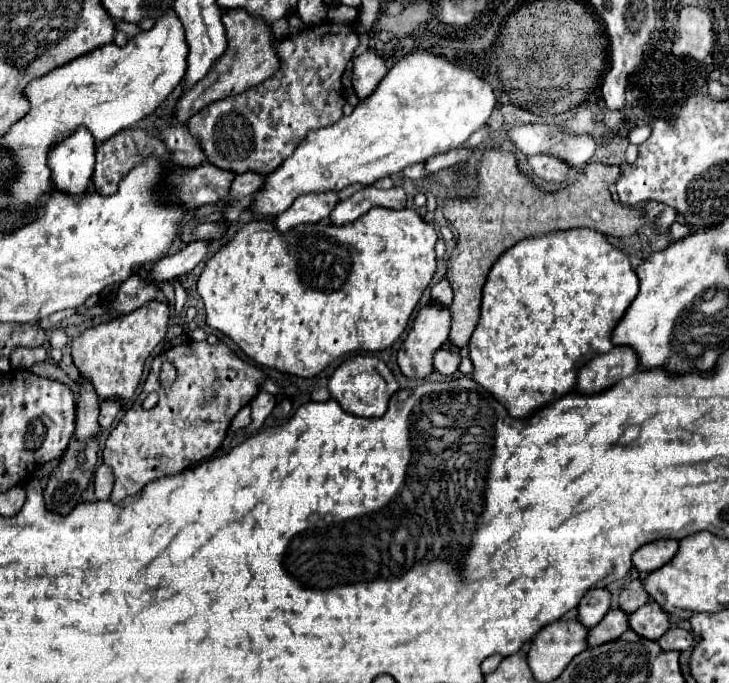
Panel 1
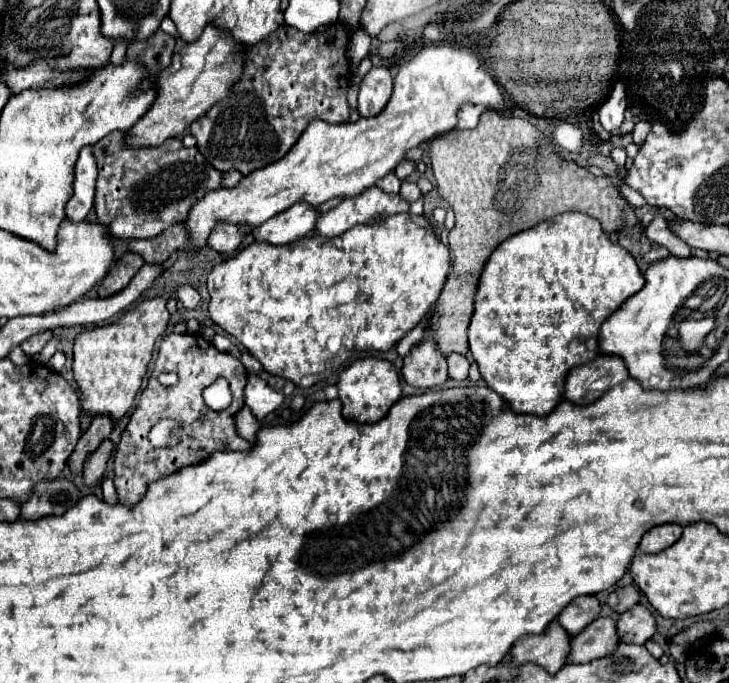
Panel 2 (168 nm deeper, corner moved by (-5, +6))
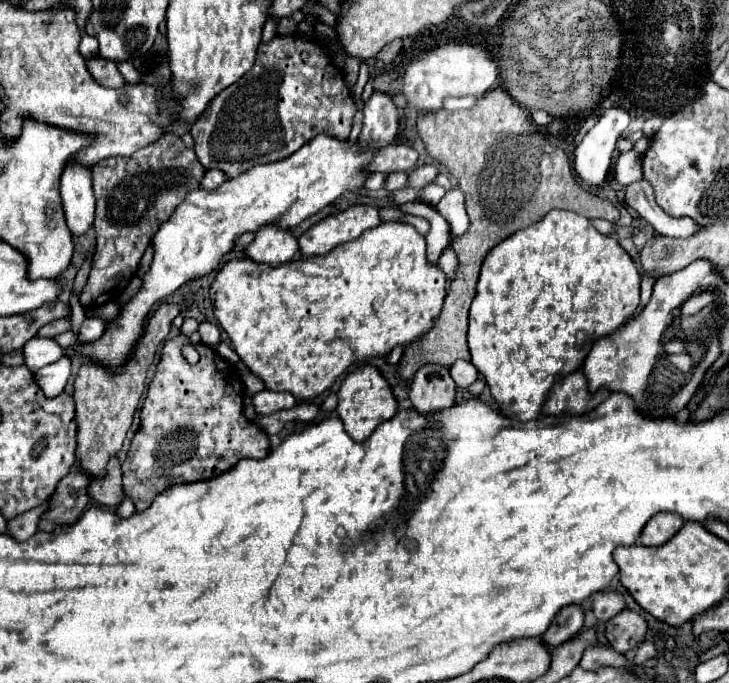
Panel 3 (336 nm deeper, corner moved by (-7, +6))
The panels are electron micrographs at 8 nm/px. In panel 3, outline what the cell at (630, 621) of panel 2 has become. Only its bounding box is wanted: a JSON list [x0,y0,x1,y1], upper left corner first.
[604,610,646,654]

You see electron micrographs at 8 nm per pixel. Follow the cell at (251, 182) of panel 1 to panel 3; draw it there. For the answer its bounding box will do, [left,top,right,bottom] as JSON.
[200,170,226,190]

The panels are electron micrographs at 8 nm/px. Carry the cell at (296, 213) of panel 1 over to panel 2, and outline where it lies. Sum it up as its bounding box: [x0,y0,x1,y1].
[252,202,320,244]

